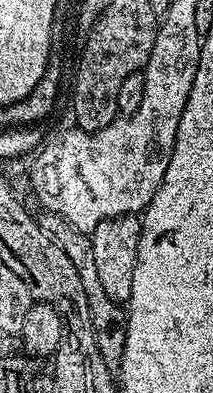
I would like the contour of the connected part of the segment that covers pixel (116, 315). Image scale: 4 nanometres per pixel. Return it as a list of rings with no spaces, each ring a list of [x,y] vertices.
[[[42,212],[37,215],[37,219],[38,227],[56,244],[60,244],[60,248],[64,248],[64,256],[68,256],[68,260],[72,260],[73,266],[76,267],[76,276],[80,276],[84,296],[88,296],[88,312],[92,312],[92,332],[96,332],[96,344],[100,348],[100,356],[104,356],[104,364],[117,368],[124,356],[126,310],[119,302],[108,297],[100,285],[100,275],[96,273],[96,260],[92,256],[90,234],[69,226],[59,214]]]

